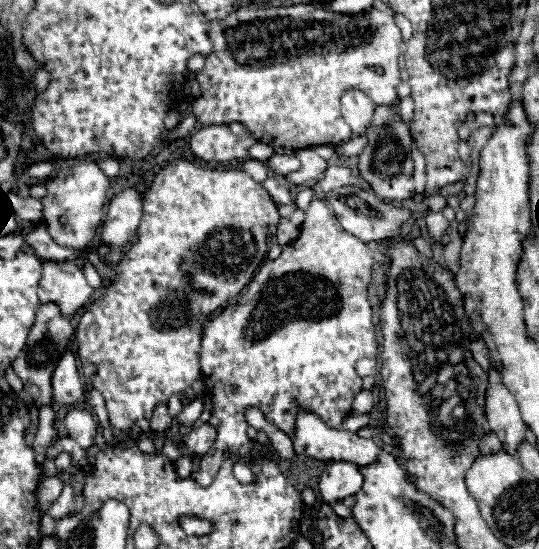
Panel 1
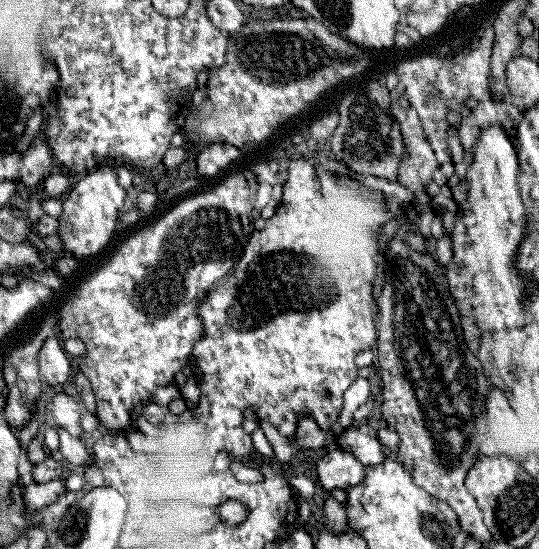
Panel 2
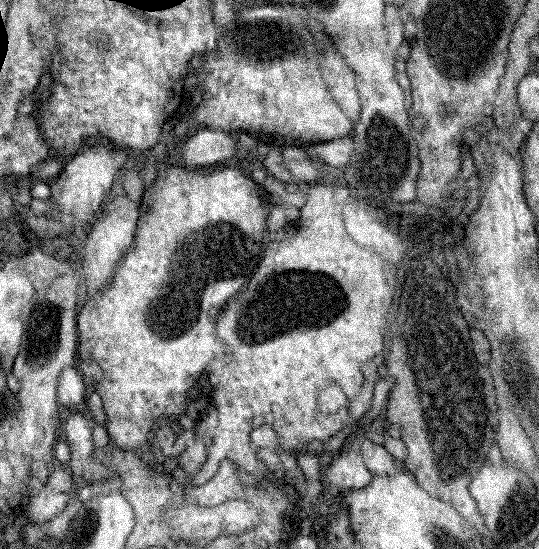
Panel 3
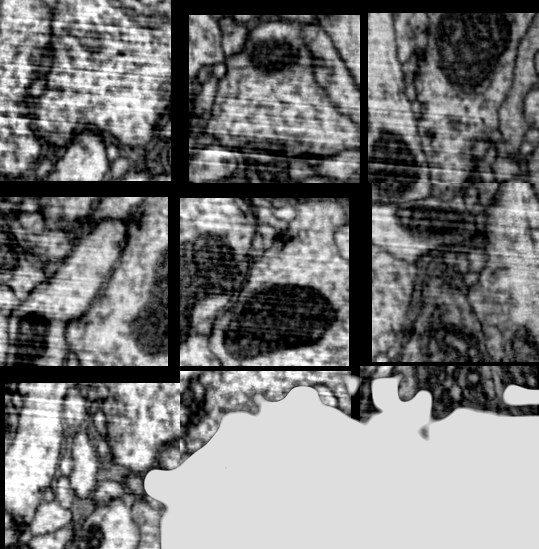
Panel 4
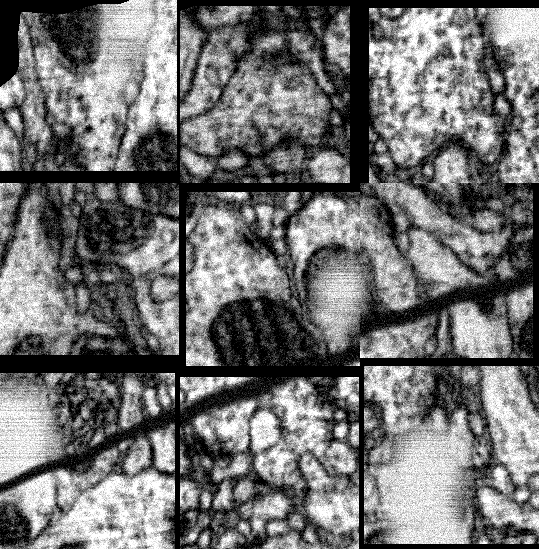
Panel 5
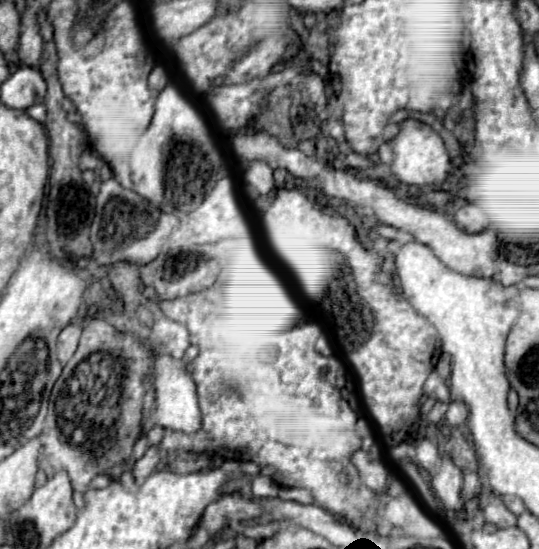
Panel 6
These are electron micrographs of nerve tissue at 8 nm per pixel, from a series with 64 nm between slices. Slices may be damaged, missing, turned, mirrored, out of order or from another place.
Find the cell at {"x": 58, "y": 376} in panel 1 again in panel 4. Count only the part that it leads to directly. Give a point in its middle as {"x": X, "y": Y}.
{"x": 75, "y": 413}

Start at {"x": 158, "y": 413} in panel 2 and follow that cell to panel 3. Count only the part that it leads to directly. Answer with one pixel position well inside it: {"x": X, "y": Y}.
{"x": 167, "y": 438}

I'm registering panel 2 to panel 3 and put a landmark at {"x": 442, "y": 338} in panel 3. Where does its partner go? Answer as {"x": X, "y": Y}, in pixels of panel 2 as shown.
{"x": 433, "y": 326}

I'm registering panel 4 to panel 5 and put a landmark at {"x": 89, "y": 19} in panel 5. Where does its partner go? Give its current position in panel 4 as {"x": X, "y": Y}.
{"x": 456, "y": 39}

